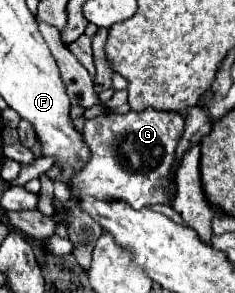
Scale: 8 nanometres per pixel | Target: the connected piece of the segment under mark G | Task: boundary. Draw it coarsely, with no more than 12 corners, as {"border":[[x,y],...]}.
{"border":[[168,111],[84,123],[90,159],[72,199],[170,203],[184,119]]}

